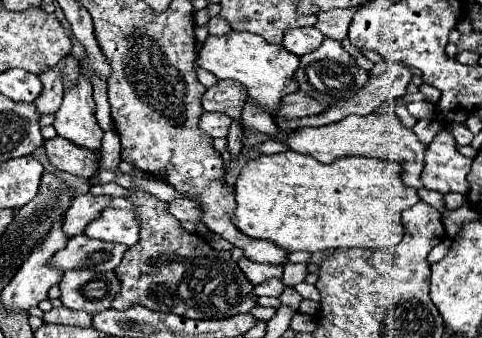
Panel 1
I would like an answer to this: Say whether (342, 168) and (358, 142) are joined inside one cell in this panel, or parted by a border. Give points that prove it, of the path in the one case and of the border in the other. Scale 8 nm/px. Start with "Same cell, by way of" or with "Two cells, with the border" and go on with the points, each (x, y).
Two cells, with the border (291, 149), (300, 154), (309, 154), (323, 163), (332, 163), (338, 158), (348, 156), (365, 156), (399, 162), (401, 164), (404, 184), (418, 191)

